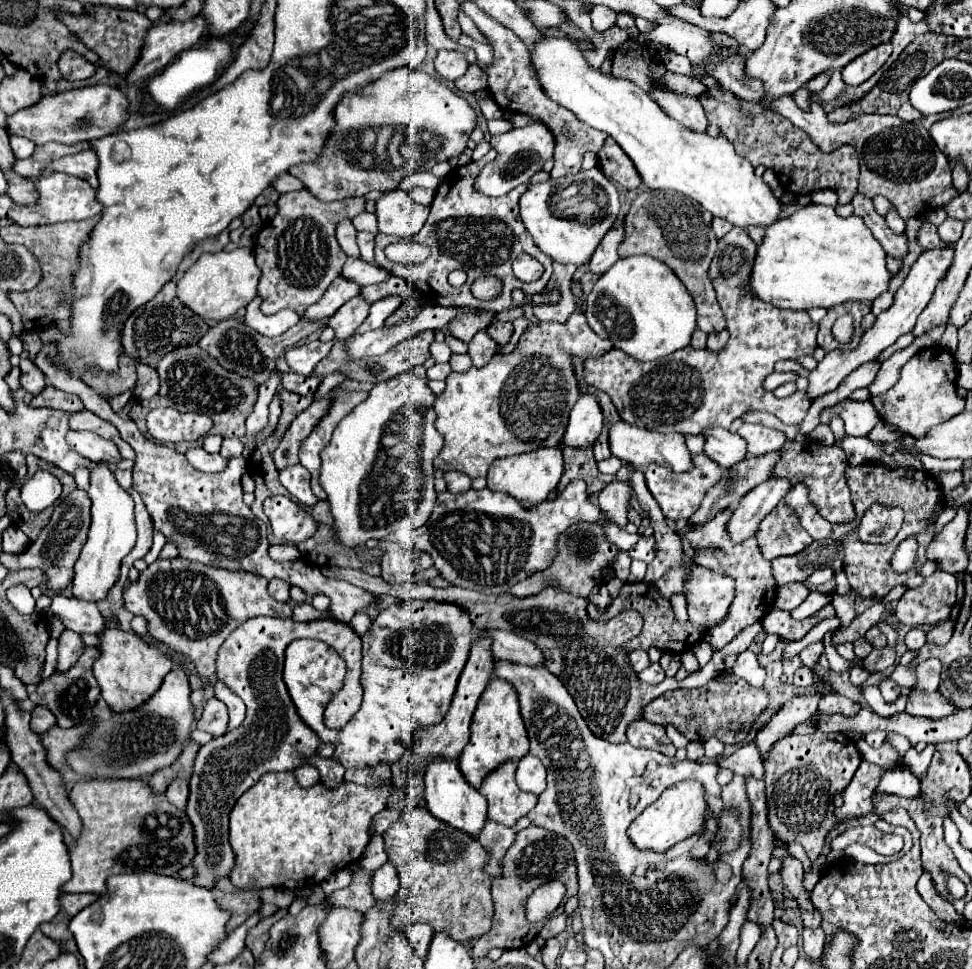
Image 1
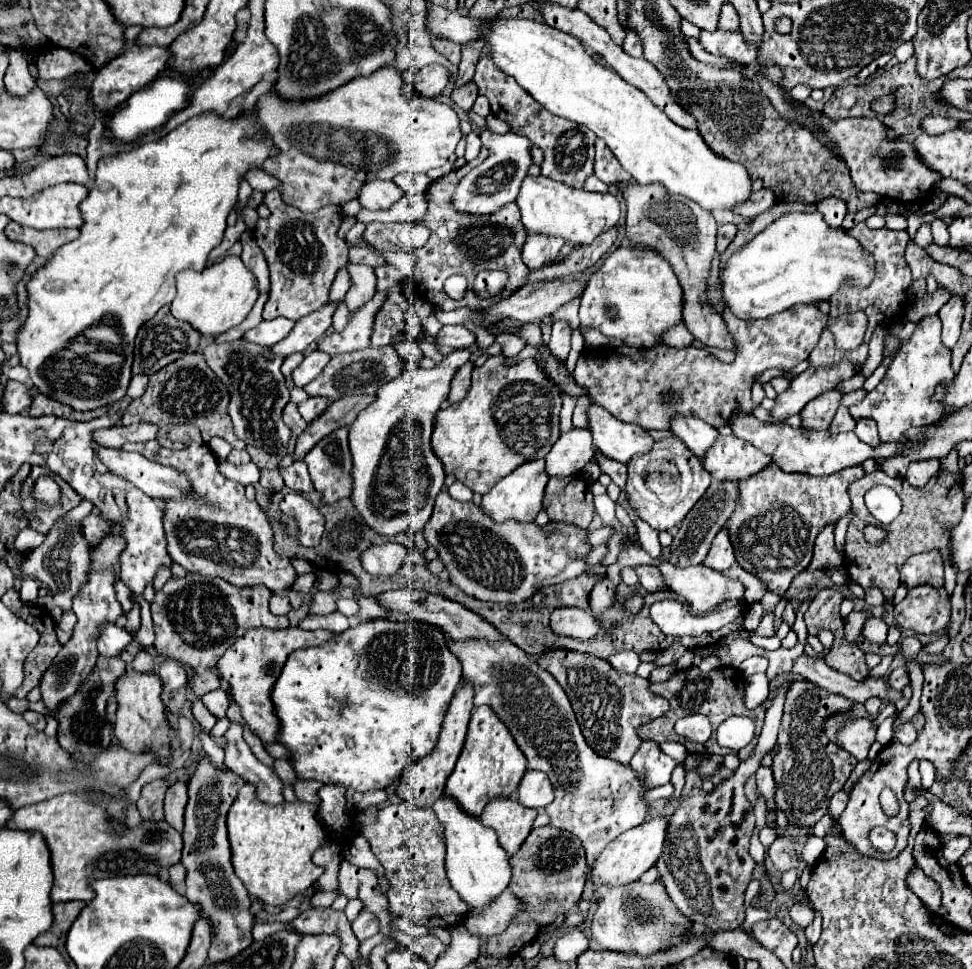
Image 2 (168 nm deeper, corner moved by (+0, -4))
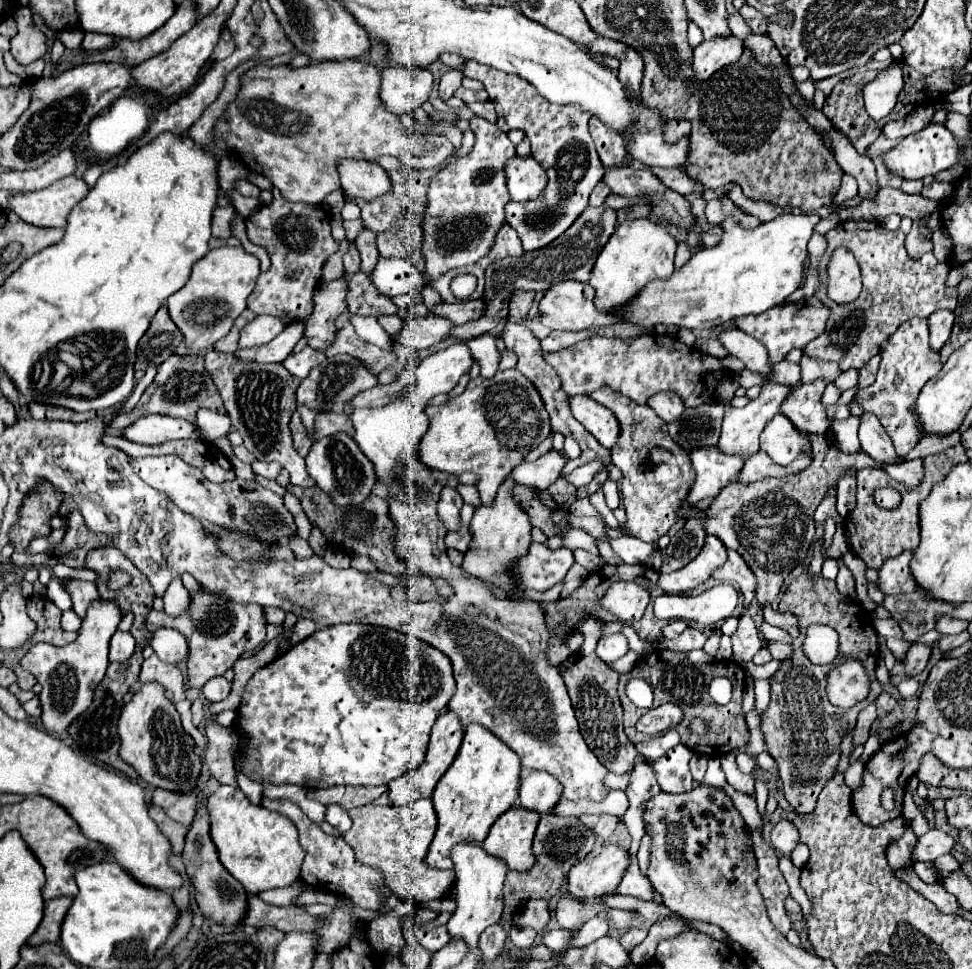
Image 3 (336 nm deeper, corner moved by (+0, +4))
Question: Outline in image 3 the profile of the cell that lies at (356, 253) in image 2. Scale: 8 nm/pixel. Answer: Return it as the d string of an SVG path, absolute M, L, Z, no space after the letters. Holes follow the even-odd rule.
M352 245L352 249L350 249L350 253L344 255L344 271L346 271L348 275L360 271L360 255L358 255L358 249L356 249L354 245Z

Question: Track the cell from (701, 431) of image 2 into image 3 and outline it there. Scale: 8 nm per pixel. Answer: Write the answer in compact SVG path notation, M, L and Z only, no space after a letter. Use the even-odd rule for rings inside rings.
M660 393L660 395L652 395L652 399L648 399L646 403L648 407L652 407L656 411L656 415L660 415L666 423L678 419L684 411L684 401L680 399L680 395L676 393Z

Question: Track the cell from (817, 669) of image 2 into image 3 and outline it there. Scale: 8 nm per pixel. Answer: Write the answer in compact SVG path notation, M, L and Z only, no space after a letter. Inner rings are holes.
M778 635L778 639L770 639L768 643L766 643L766 649L770 651L770 655L774 657L774 659L778 659L778 661L784 661L786 657L790 657L790 645L786 643L786 641L780 641L780 635Z

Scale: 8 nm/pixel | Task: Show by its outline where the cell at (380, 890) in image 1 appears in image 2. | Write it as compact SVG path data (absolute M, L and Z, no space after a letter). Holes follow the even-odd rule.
M364 913L364 915L358 915L354 921L352 921L352 931L354 935L362 941L366 937L372 937L380 931L380 921L374 913Z

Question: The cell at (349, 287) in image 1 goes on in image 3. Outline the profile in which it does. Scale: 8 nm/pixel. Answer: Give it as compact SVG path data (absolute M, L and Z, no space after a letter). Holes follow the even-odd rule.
M294 323L292 327L286 327L276 339L262 347L252 347L252 349L238 349L236 359L240 361L254 361L254 363L282 363L302 337L304 325Z

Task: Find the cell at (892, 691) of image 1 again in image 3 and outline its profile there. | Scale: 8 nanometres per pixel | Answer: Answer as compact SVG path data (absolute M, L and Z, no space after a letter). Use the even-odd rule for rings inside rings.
M924 643L912 645L910 651L906 653L906 659L904 659L906 675L916 677L918 673L922 673L926 663L928 663L928 659L930 659L930 653L932 653L932 645L924 645Z

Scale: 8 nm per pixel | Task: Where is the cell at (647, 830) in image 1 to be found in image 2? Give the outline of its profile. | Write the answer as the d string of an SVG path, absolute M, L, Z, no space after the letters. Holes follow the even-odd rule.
M656 817L652 821L646 821L642 825L636 825L628 831L624 831L612 843L608 843L608 847L600 853L600 857L596 859L594 869L592 869L592 879L596 883L608 883L608 885L624 885L624 883L640 879L640 875L646 869L650 869L656 863L656 859L660 857L660 851L666 841L666 833L668 833L666 817Z

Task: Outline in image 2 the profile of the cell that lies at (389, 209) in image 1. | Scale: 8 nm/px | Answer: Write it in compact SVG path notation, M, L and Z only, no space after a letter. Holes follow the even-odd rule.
M368 181L360 189L360 205L370 211L380 211L380 209L390 209L396 201L402 197L402 189L394 181Z

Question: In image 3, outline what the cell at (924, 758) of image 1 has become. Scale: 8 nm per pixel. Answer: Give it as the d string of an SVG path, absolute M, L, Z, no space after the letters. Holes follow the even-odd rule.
M930 829L918 837L916 847L912 849L912 861L936 861L940 855L950 853L952 847L954 843L950 835L938 829Z

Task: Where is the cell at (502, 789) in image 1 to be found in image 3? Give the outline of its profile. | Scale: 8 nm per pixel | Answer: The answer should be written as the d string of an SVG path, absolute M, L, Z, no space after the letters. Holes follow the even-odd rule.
M524 807L508 809L492 825L484 841L484 851L500 857L508 871L528 871L536 863L536 857L532 855L532 839L538 819L538 813L526 811Z

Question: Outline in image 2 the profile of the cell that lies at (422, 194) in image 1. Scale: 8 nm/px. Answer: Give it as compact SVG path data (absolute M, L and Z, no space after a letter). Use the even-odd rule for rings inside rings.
M404 195L396 205L392 205L388 211L368 211L362 209L356 219L360 223L370 223L370 221L382 221L382 223L418 223L428 211L428 203L424 195Z

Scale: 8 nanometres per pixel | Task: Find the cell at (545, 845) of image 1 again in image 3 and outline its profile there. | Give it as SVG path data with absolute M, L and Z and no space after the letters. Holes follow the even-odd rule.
M546 813L544 817L540 817L536 837L534 837L534 845L532 845L532 851L536 855L536 865L526 873L510 871L506 875L506 883L504 883L504 905L506 905L506 909L502 915L502 923L510 925L512 915L518 909L522 909L530 899L552 899L552 897L556 897L562 883L566 881L568 871L578 861L582 861L592 849L594 849L594 833L588 827L584 827L580 819L558 817L554 813Z

